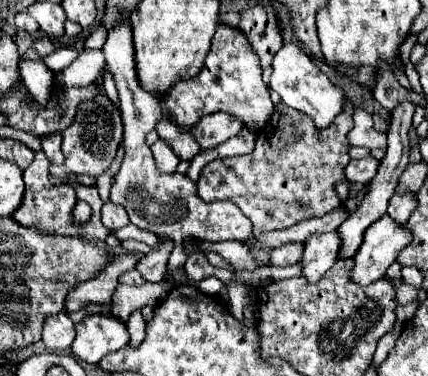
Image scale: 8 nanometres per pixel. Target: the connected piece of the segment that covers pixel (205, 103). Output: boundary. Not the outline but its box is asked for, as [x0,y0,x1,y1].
[167,25,274,131]

